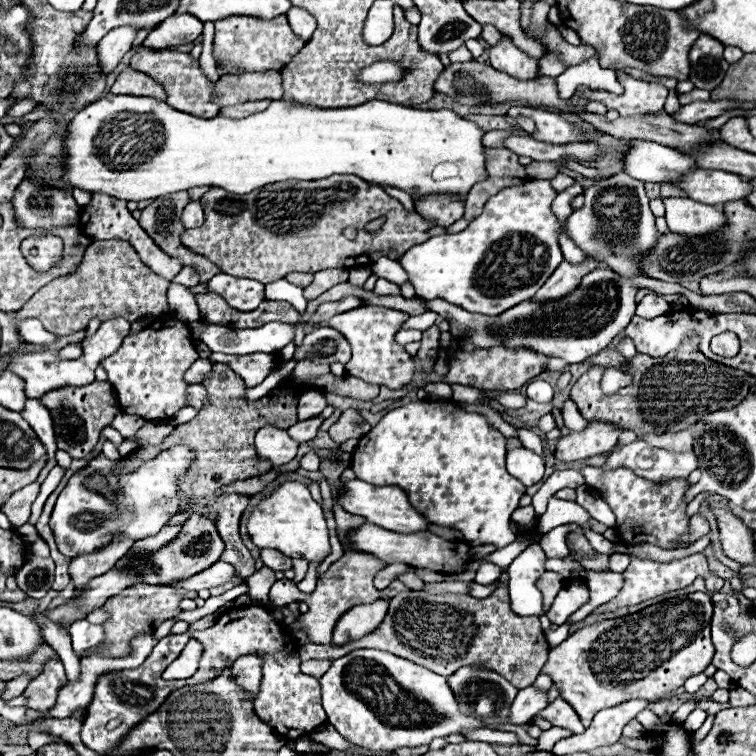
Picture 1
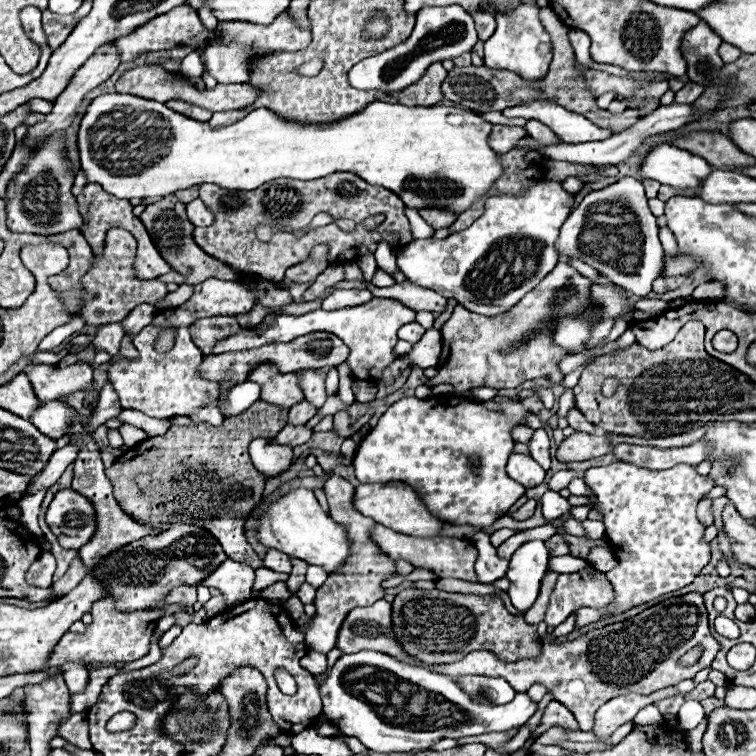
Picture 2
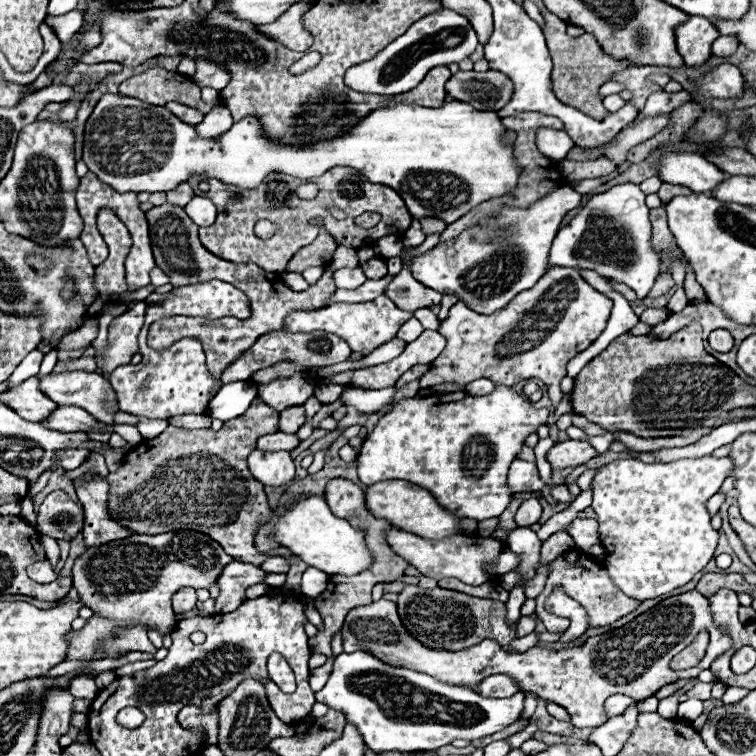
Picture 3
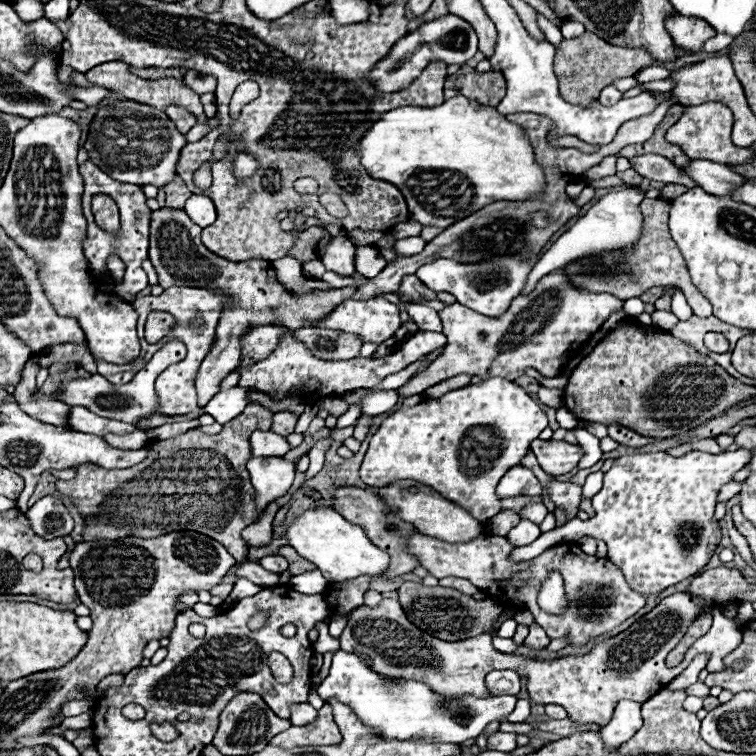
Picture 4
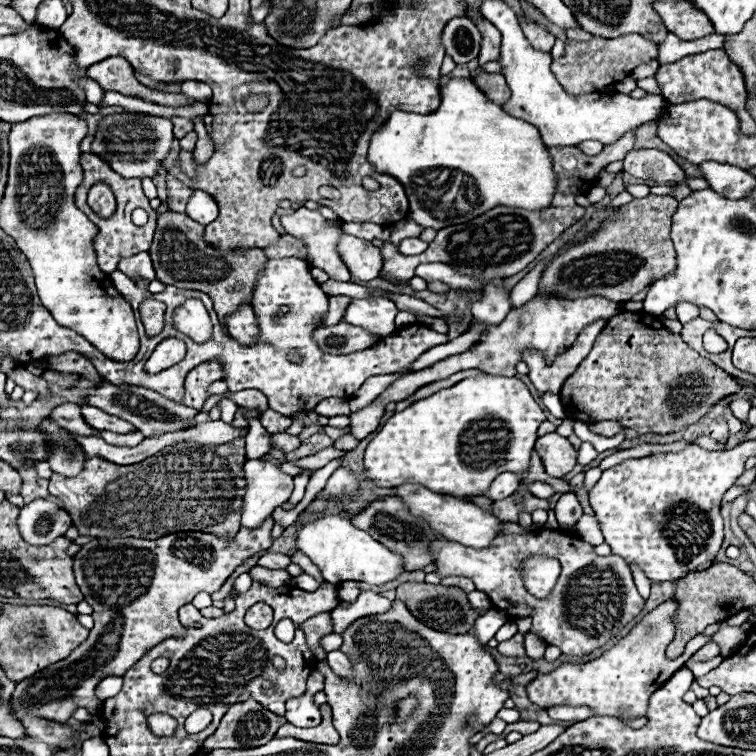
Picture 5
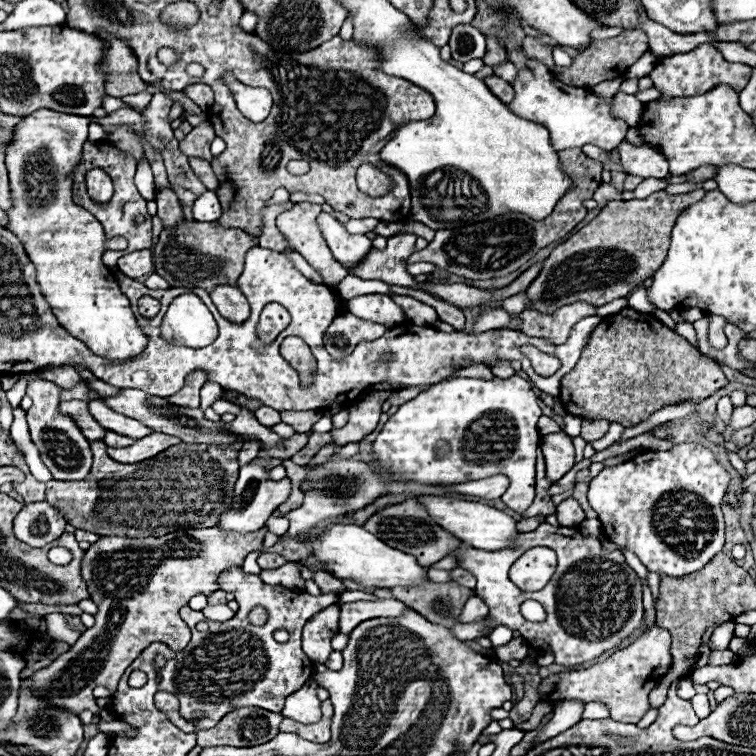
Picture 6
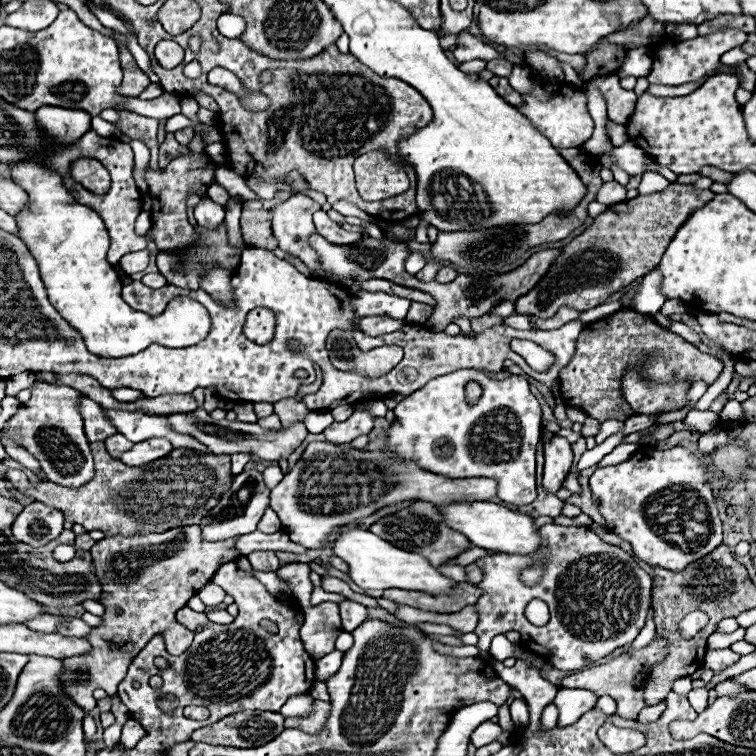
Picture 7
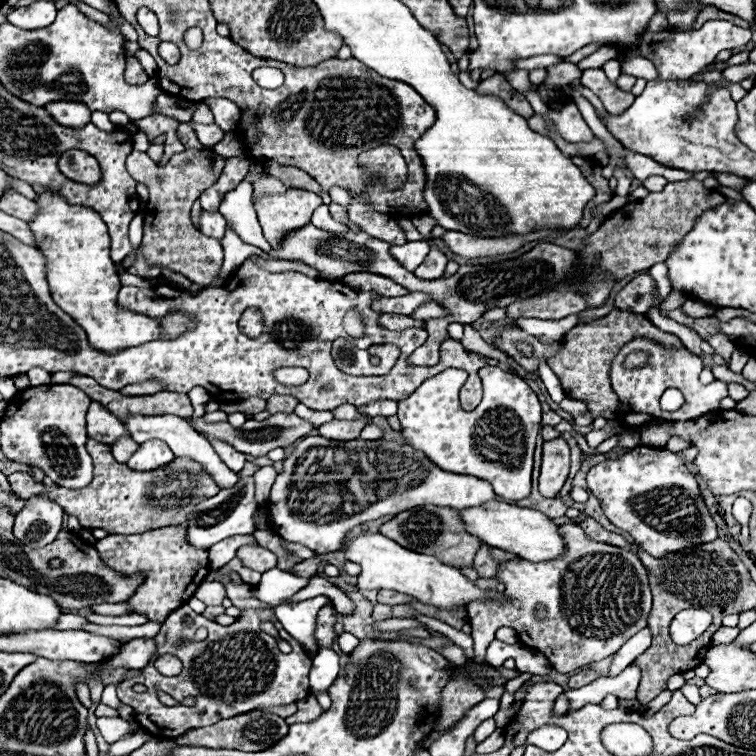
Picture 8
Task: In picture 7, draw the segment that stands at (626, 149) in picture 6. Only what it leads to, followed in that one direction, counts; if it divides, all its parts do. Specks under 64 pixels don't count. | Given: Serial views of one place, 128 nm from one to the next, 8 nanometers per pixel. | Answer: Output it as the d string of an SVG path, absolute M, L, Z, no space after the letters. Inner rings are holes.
M606 118L606 128L608 128L610 140L612 140L612 144L614 144L614 146L622 146L622 144L628 140L628 136L626 136L626 132L624 132L624 126L622 126L622 124L614 124L612 120L608 120L608 118Z

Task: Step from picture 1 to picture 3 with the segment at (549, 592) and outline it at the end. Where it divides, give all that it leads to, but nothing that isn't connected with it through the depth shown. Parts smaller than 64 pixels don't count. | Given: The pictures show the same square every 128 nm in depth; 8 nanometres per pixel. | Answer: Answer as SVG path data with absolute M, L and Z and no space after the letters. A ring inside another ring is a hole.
M410 584L400 592L398 614L400 614L406 630L416 640L420 640L422 644L426 644L430 648L448 648L448 650L468 648L486 638L498 640L498 644L504 650L508 650L508 642L512 638L526 636L526 634L534 632L534 628L536 628L536 618L530 618L530 616L522 616L518 620L518 624L508 626L506 608L504 608L504 602L500 602L500 600L476 598L476 596L468 596L462 592L444 590L444 588L426 590L420 586L410 586Z

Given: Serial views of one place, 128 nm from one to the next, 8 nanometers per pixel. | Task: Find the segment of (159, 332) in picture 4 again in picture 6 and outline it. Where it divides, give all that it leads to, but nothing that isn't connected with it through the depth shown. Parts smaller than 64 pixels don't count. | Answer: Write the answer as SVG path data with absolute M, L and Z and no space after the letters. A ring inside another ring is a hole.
M143 296L139 300L139 311L146 318L154 317L159 312L160 307L160 302L150 296Z

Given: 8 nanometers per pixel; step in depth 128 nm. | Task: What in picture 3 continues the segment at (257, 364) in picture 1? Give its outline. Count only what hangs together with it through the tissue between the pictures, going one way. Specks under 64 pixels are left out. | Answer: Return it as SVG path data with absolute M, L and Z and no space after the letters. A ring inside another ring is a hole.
M306 374L292 376L290 380L274 380L272 384L258 384L258 396L278 412L288 406L300 406L314 394L316 382Z

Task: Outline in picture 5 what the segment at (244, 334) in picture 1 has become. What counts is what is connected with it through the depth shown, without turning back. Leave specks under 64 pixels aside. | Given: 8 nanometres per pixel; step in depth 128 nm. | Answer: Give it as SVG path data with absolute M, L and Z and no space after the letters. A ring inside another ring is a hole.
M370 296L370 298L352 298L344 320L348 324L360 324L362 328L368 328L368 332L376 334L378 338L390 336L396 326L394 318L398 314L398 308L392 300L384 296Z

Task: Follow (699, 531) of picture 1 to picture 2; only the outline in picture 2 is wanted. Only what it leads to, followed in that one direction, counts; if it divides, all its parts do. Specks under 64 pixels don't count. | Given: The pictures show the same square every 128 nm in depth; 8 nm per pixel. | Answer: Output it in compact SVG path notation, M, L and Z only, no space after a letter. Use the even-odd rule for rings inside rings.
M710 498L700 500L700 504L698 504L698 518L700 518L700 522L704 526L714 524L714 518L712 518L712 500Z

